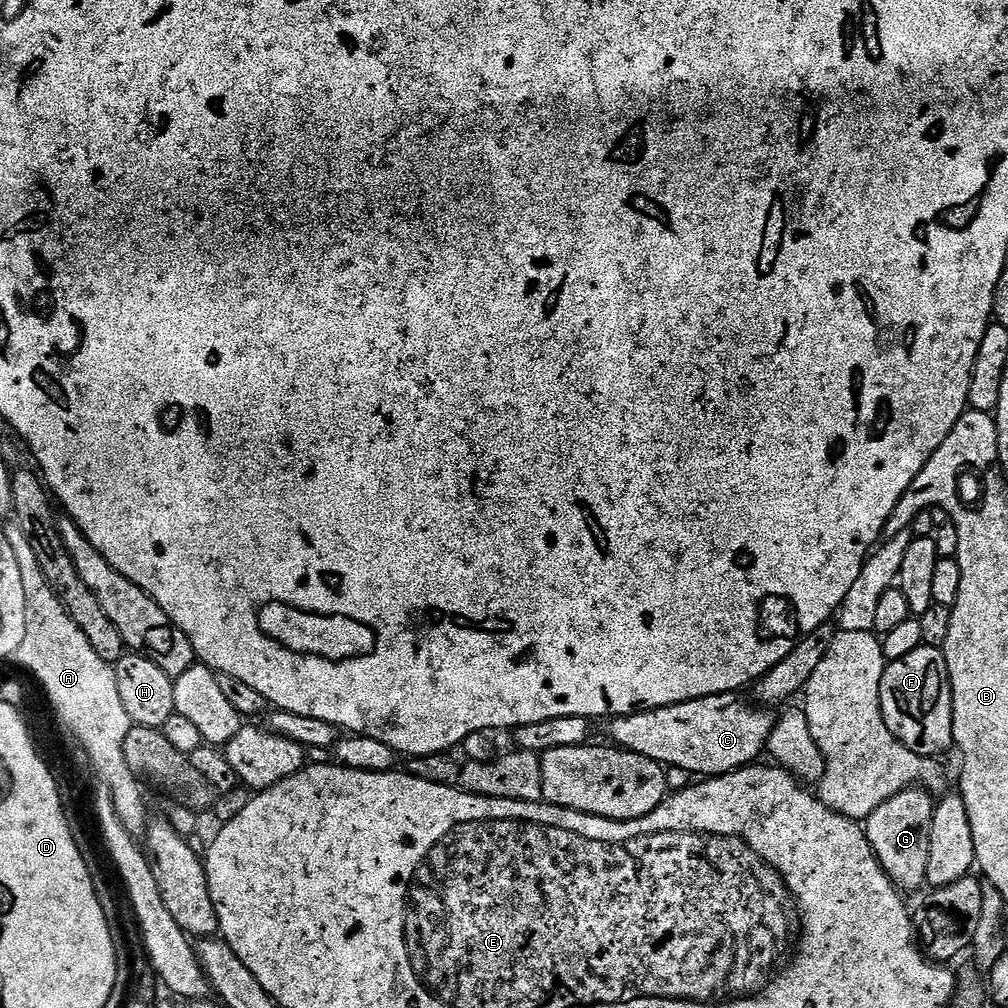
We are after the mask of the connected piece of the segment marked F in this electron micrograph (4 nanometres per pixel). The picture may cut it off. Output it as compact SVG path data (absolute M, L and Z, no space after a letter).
M921 646L915 648L910 654L906 654L906 658L891 661L882 674L880 701L882 702L882 718L886 718L886 726L890 726L894 738L898 738L910 750L914 750L914 754L940 758L943 757L942 754L947 748L953 747L952 687L943 648Z

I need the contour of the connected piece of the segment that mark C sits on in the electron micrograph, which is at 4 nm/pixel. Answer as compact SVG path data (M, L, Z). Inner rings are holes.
M736 694L703 696L665 708L614 716L607 721L608 736L612 739L609 741L625 752L642 754L668 768L680 768L696 778L730 774L747 764L757 763L765 755L774 723L774 716L768 713L771 711L767 707L740 698Z

